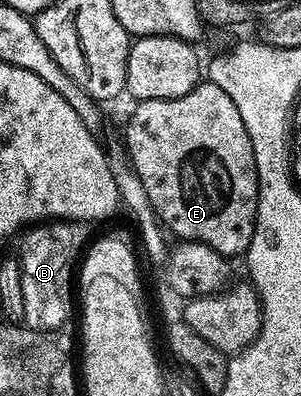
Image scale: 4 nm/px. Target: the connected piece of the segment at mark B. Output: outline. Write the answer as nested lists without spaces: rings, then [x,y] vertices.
[[[50,220],[37,223],[25,231],[26,236],[20,244],[18,259],[20,264],[21,288],[24,301],[23,325],[39,332],[54,332],[61,329],[72,312],[72,260],[87,240],[90,230],[89,223]]]

